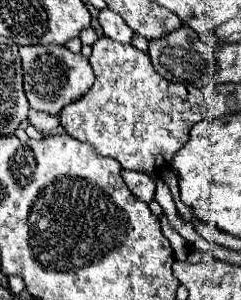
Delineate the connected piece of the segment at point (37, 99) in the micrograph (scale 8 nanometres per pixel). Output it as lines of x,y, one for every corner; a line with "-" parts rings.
28,45
20,47
22,69
24,69
24,91
28,103
46,113
58,113
66,103
82,97
94,83
94,73
88,59
82,53
72,53
60,45

